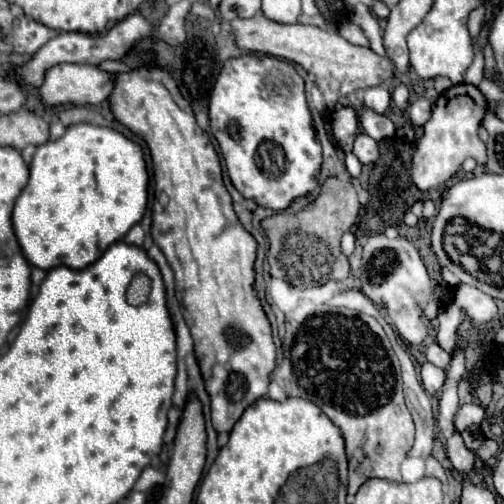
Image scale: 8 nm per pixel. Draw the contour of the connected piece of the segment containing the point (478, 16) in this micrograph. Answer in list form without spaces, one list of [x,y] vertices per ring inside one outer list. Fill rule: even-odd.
[[[478,7],[470,13],[470,19],[468,19],[468,29],[470,29],[470,35],[474,41],[482,29],[482,21],[484,21],[484,7]]]

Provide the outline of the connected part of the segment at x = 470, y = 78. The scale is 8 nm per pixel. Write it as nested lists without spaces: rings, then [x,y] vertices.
[[[474,45],[476,49],[476,57],[474,57],[474,63],[470,65],[470,69],[466,71],[466,83],[472,83],[472,85],[478,85],[482,81],[482,71],[484,71],[484,59],[482,59],[482,53],[478,49],[478,45]]]

